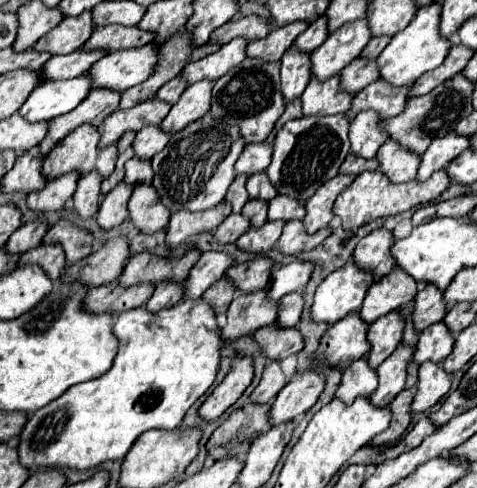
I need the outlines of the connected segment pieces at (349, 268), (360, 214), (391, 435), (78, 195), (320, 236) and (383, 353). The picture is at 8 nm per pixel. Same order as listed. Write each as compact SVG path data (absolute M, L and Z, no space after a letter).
M352 262L328 274L328 278L324 278L324 282L316 288L314 302L310 306L312 322L324 322L332 326L344 316L356 312L362 306L366 290L372 282L374 278L356 268Z
M444 170L434 172L426 182L404 182L404 184L392 184L382 172L364 172L354 178L354 182L336 198L334 202L334 214L342 220L344 230L354 230L360 228L376 218L386 218L394 216L412 208L418 208L430 200L436 200L446 188L448 188L448 176Z
M406 388L402 390L388 406L388 410L392 410L392 426L384 432L384 434L378 434L370 446L384 446L384 444L394 444L402 438L404 430L410 426L410 402L412 402L412 396L414 396L416 388Z
M90 172L78 180L78 188L72 196L72 210L82 218L88 220L98 212L100 206L100 174Z
M290 220L284 224L282 236L278 240L278 250L286 256L298 256L300 252L316 248L328 234L330 234L330 228L318 230L316 234L306 234L300 220Z
M390 312L376 322L368 326L368 364L372 368L378 368L400 344L404 330L404 320L398 316L398 312Z

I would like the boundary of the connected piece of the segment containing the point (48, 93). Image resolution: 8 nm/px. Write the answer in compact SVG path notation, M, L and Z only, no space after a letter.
M78 76L72 80L44 82L38 84L28 100L20 106L18 114L28 122L42 122L62 116L76 108L90 92L90 80L86 76Z

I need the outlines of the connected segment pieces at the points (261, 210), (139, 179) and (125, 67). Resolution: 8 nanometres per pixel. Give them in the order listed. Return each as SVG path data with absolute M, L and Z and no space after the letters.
M250 200L250 202L242 208L242 214L250 220L250 226L252 226L252 228L260 228L260 226L264 226L264 222L266 222L266 210L268 210L268 202Z
M132 158L132 160L126 164L124 184L136 186L136 184L150 184L150 182L152 182L150 162L142 162L142 160L138 160L138 158Z
M142 46L132 50L110 52L86 76L92 80L92 88L110 88L116 92L128 90L144 82L156 64L156 46Z

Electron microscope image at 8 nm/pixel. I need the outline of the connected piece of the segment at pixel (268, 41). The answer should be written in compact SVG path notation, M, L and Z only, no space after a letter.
M292 22L280 28L274 28L266 38L254 40L246 48L246 56L260 58L264 62L276 62L288 50L288 46L308 28L306 22Z

